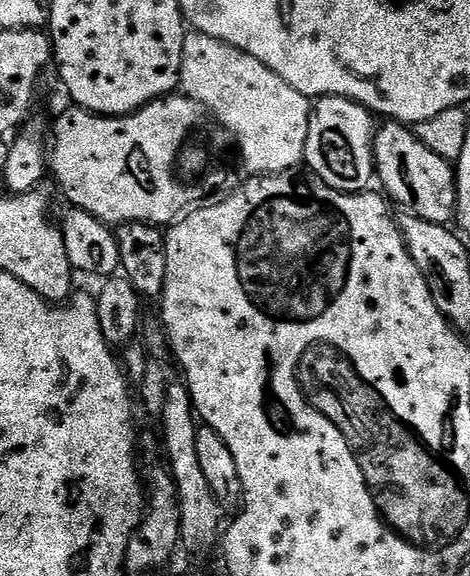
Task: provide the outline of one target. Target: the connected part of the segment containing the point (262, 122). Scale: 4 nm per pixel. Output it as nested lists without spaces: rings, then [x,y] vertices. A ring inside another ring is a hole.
[[[195,30],[189,31],[184,38],[184,49],[182,50],[182,70],[180,71],[180,88],[183,95],[189,96],[194,102],[198,102],[203,106],[204,111],[208,113],[211,119],[215,120],[229,137],[234,141],[235,147],[238,149],[238,156],[244,159],[244,164],[249,168],[252,174],[271,174],[273,172],[290,172],[293,171],[304,159],[304,151],[306,150],[306,134],[308,133],[308,116],[312,112],[312,104],[309,97],[304,96],[298,90],[294,90],[294,86],[290,86],[286,82],[282,82],[282,78],[278,78],[278,74],[274,74],[274,70],[270,70],[262,62],[258,62],[258,58],[254,58],[248,52],[238,50],[234,46],[230,46],[226,42],[222,42],[218,38],[210,38],[210,34],[202,34]]]

